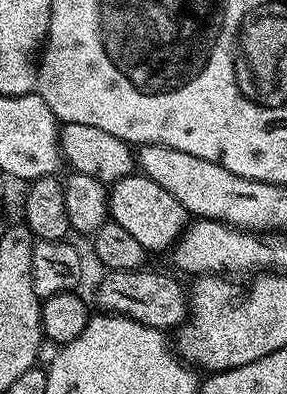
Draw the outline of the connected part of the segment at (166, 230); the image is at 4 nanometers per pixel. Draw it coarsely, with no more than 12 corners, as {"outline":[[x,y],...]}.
{"outline":[[139,172],[111,183],[111,221],[149,252],[175,246],[190,215]]}

